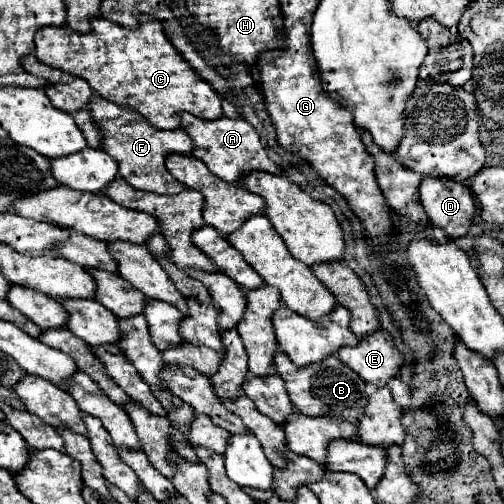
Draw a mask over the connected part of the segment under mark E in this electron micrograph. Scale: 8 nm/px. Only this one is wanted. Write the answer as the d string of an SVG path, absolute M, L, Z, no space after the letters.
M384 330L364 336L354 348L340 348L338 358L350 366L362 380L382 388L398 376L404 356L396 348L392 336Z

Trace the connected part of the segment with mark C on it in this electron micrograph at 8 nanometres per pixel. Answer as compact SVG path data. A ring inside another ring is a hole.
M142 16L138 30L94 18L90 34L70 32L66 26L48 26L36 34L34 42L38 60L84 78L102 98L138 110L154 128L178 130L180 112L190 112L206 120L222 116L222 98L218 92L182 60L180 52L166 38L162 24L154 18Z

